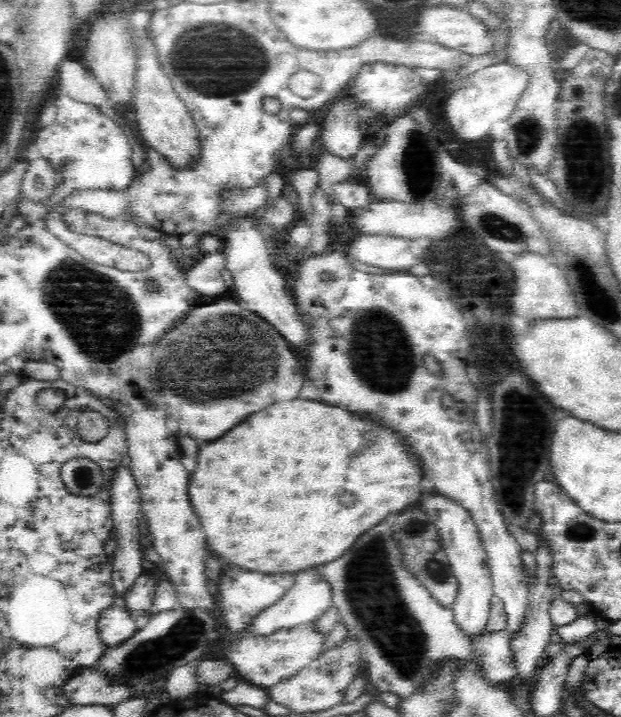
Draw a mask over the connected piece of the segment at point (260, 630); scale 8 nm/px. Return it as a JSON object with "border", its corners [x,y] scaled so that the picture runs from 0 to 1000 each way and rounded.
{"border":[[[480,798],[477,801],[477,815],[438,845],[432,845],[428,851],[422,851],[409,868],[406,876],[399,879],[403,884],[441,884],[448,879],[464,879],[464,876],[477,876],[486,870],[496,870],[502,865],[515,865],[515,859],[538,842],[535,840],[535,817],[531,812],[515,801],[502,801],[502,798]]]}

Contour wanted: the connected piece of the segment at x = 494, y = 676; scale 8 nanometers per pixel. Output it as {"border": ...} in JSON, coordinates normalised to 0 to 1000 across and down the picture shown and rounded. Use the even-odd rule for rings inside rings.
{"border":[[[789,881],[770,890],[770,907],[779,921],[779,943],[792,954],[812,954],[831,946],[828,909],[821,904],[821,881]]]}

